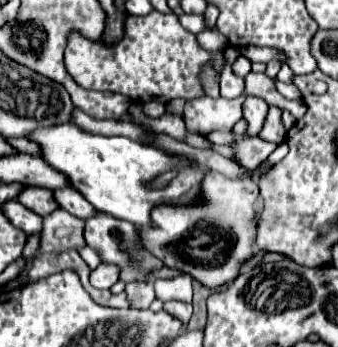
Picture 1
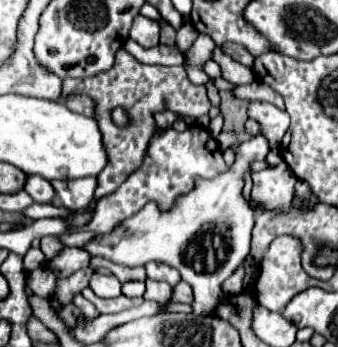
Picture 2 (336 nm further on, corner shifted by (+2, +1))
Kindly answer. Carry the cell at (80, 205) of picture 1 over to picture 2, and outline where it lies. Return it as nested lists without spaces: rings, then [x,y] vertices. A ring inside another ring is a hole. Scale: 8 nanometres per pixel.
[[[27,176],[23,190],[25,190],[35,202],[39,202],[39,204],[47,204],[47,202],[51,202],[53,196],[55,196],[51,184],[49,184],[45,178],[41,178],[41,176],[31,176],[31,178]]]

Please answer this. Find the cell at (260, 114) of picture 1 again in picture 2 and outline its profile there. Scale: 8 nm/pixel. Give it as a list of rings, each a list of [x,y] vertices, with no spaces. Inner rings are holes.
[[[253,136],[249,142],[239,144],[237,160],[227,174],[217,176],[215,180],[199,180],[195,190],[181,196],[171,212],[165,214],[157,210],[157,204],[147,204],[139,210],[139,214],[125,220],[115,232],[97,236],[85,246],[85,250],[91,256],[103,256],[125,266],[143,266],[151,260],[171,264],[195,292],[193,312],[199,316],[213,312],[223,298],[221,284],[249,254],[255,214],[241,196],[243,174],[249,172],[249,162],[265,160],[267,154],[267,140],[263,140],[263,136]]]

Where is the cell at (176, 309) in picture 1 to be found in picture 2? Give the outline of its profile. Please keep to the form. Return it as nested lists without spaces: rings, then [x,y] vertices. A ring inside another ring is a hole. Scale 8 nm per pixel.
[[[147,278],[147,292],[145,292],[143,298],[145,300],[155,300],[159,304],[165,304],[165,302],[169,302],[171,292],[173,292],[173,288],[167,282],[157,282],[157,280]]]

